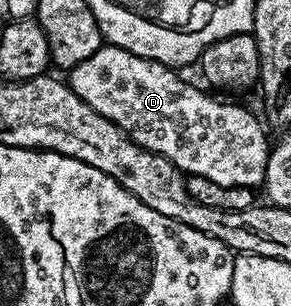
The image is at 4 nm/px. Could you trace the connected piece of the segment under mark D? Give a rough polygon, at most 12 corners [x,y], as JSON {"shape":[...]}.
{"shape":[[103,44],[68,85],[185,175],[261,187],[261,119]]}

